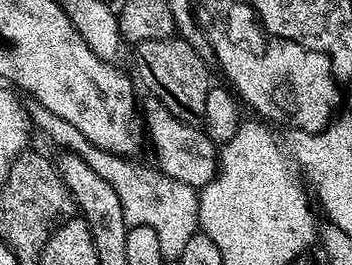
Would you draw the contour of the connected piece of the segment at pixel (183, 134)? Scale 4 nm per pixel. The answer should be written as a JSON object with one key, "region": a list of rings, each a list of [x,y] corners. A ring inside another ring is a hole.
{"region":[[[149,100],[146,106],[144,103],[143,126],[147,131],[148,145],[153,145],[153,154],[157,157],[156,169],[162,174],[175,180],[183,180],[183,184],[194,188],[205,186],[216,176],[219,150],[203,129],[192,122],[184,122],[171,116],[171,112],[167,112],[167,108],[163,108],[163,104],[156,100]]]}

